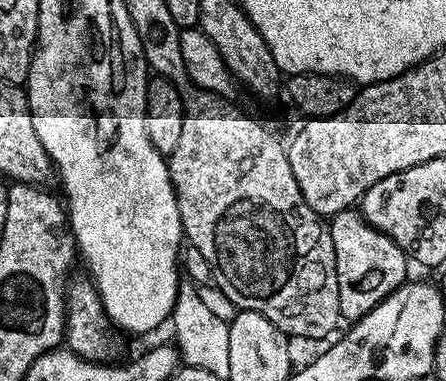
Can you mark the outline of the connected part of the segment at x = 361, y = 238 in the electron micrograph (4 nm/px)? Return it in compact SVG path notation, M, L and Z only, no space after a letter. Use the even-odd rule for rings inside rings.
M358 209L337 212L329 222L333 249L336 252L339 313L344 319L364 318L377 304L388 298L398 287L408 281L409 259L401 247L389 236L370 226Z

